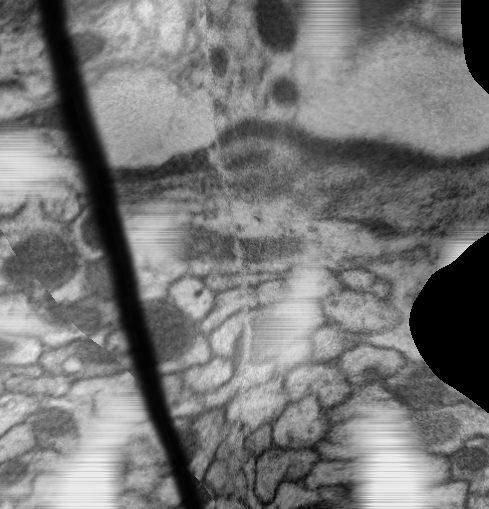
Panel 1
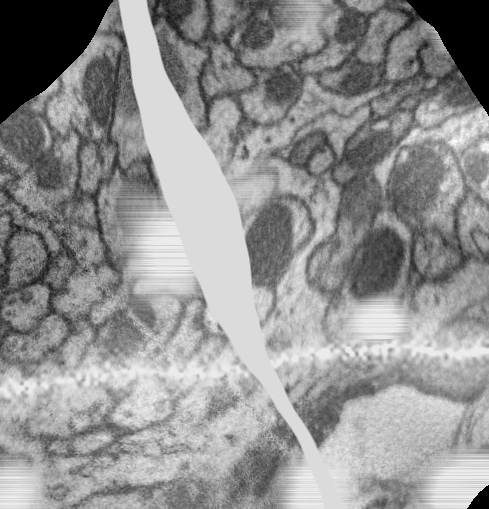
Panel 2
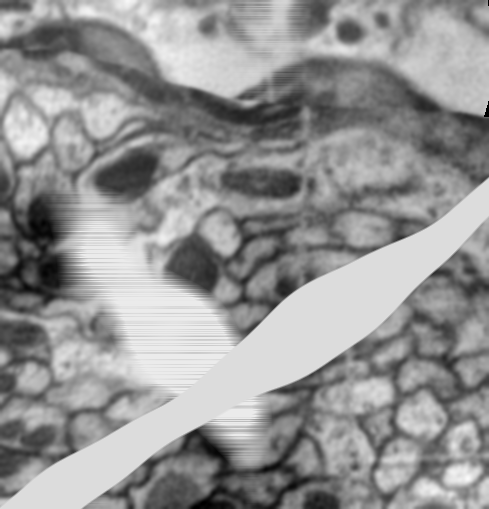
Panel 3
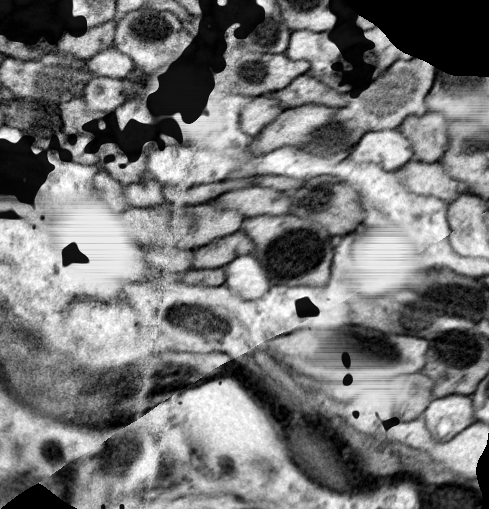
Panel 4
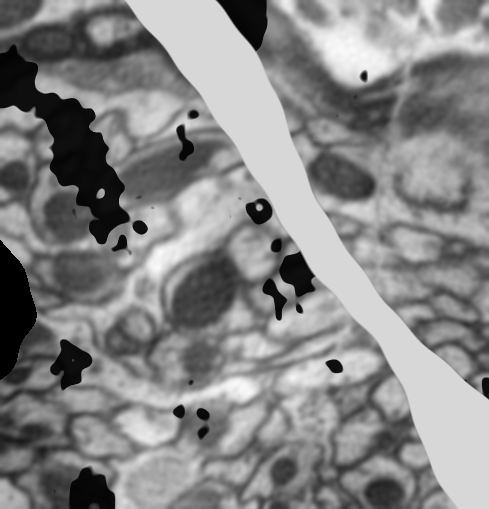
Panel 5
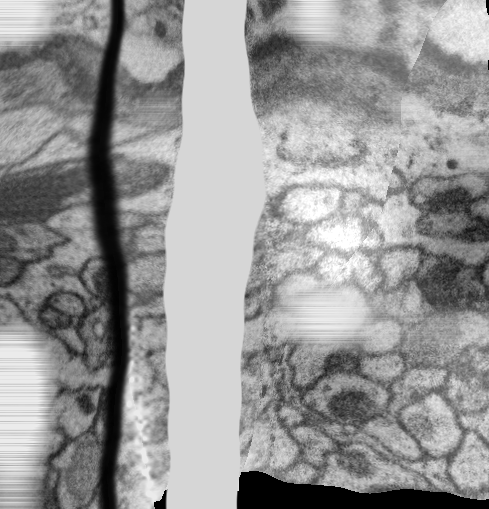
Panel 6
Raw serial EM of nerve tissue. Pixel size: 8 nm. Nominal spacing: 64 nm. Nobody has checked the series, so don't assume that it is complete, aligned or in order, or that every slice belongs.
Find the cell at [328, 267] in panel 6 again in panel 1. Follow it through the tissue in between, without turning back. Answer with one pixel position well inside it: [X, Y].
[329, 342]

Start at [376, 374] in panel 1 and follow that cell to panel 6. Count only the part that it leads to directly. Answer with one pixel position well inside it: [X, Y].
[398, 266]

